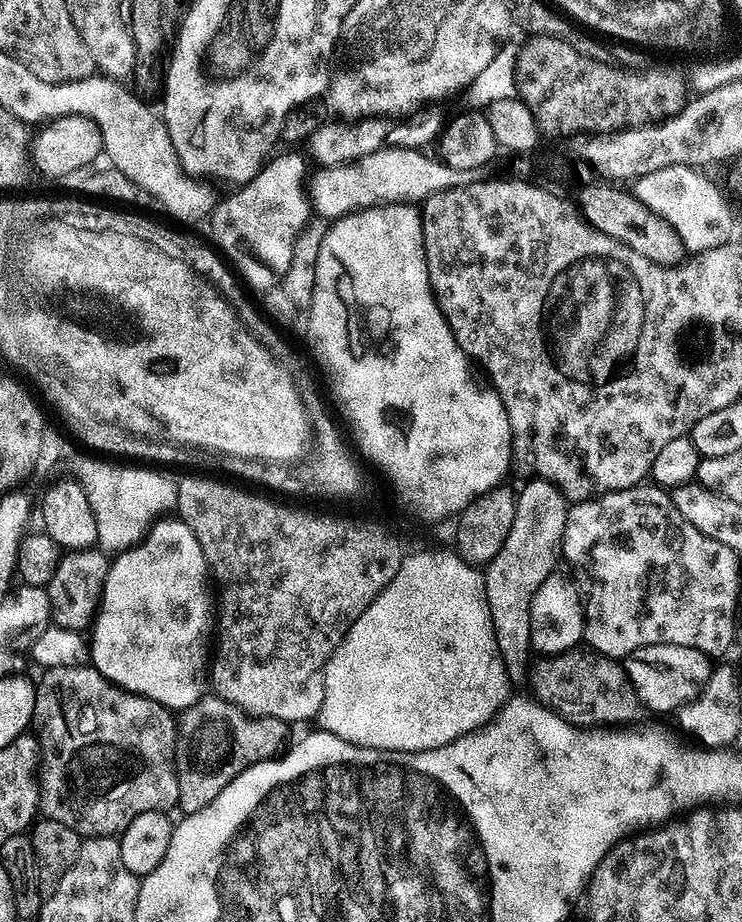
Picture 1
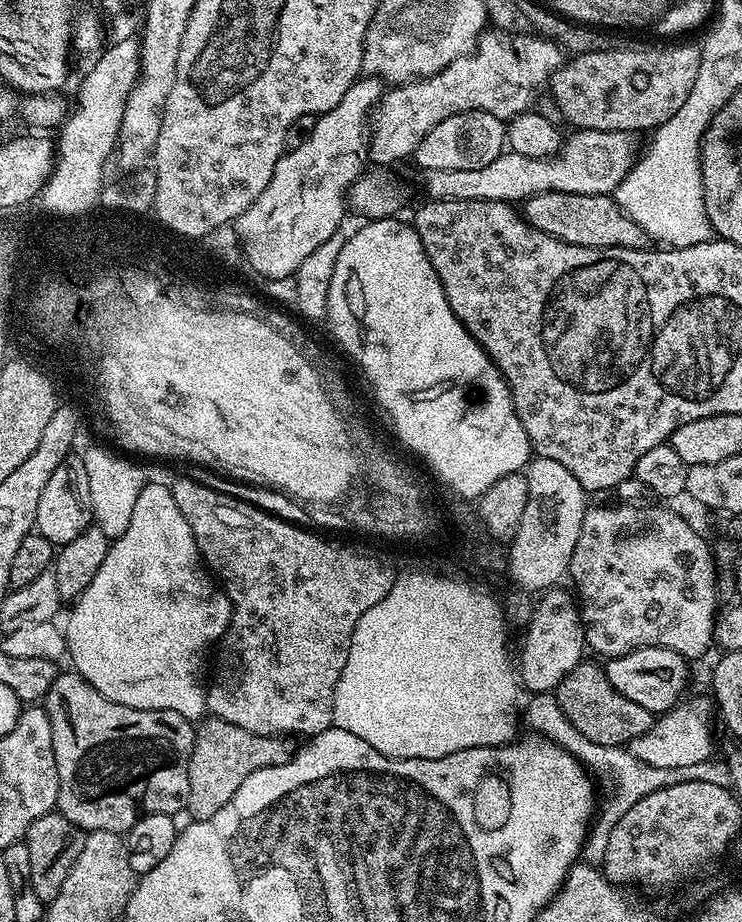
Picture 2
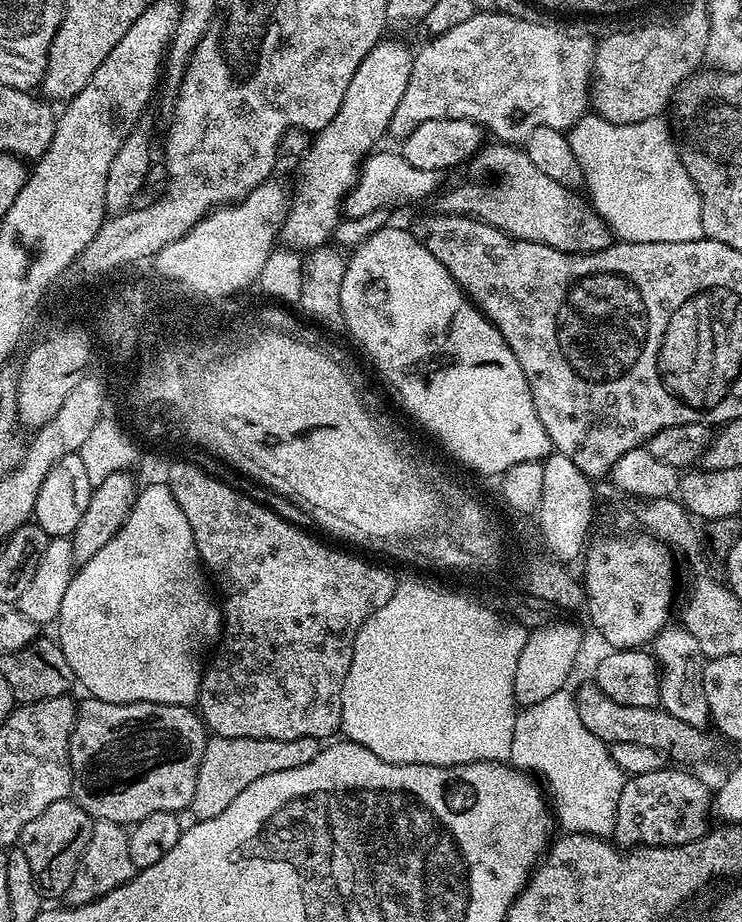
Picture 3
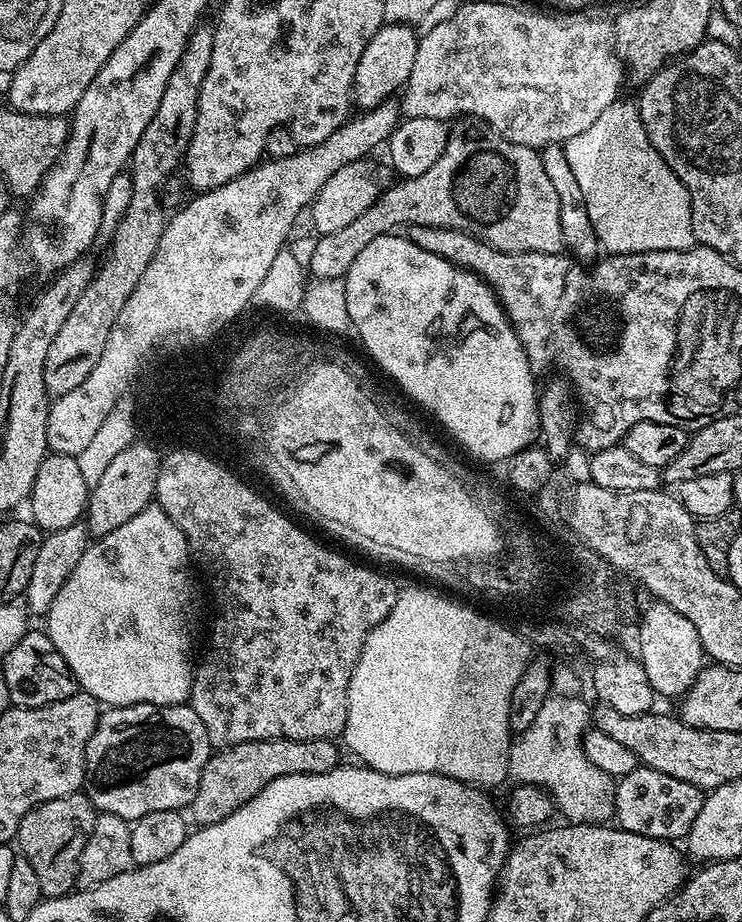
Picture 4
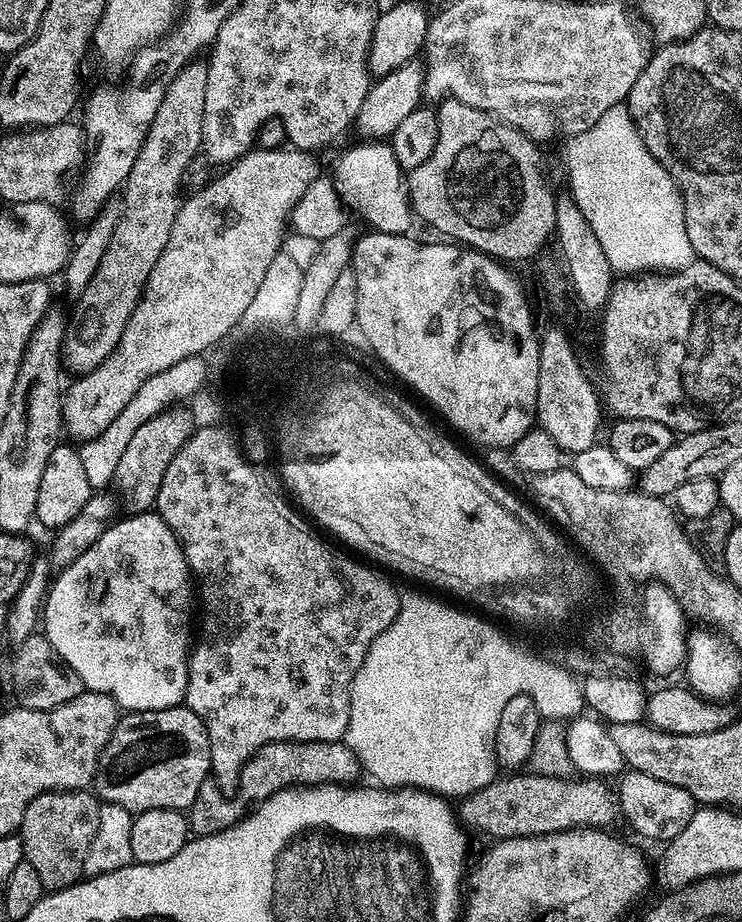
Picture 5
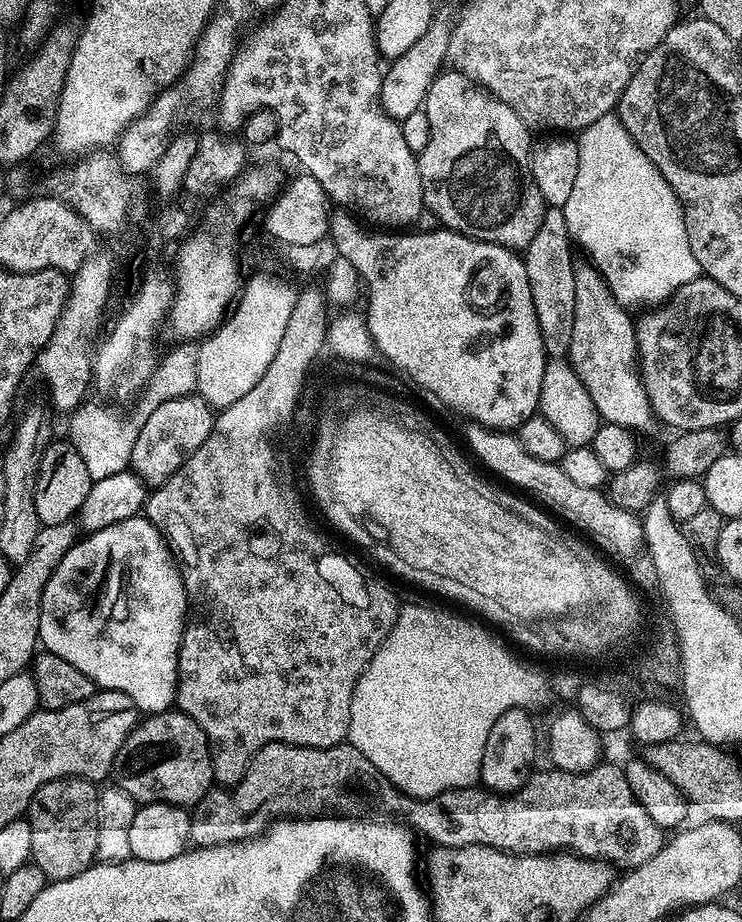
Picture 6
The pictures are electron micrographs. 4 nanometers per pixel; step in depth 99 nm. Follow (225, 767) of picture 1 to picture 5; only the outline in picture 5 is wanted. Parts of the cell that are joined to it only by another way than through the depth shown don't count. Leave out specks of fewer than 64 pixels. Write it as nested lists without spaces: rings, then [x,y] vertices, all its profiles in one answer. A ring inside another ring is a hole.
[[[287,740],[277,744],[267,744],[258,749],[246,762],[242,770],[240,789],[236,791],[235,796],[231,798],[223,796],[218,786],[211,782],[206,782],[202,790],[198,790],[198,798],[194,798],[192,807],[186,812],[188,826],[196,836],[218,834],[244,819],[253,806],[261,804],[284,789],[324,784],[352,786],[357,783],[355,780],[359,776],[362,776],[360,759],[348,749],[347,744],[339,740],[334,742]]]

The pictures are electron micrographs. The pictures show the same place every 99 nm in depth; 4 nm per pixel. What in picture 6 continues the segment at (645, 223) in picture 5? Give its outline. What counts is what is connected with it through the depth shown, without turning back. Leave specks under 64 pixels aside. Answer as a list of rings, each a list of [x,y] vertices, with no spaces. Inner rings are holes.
[[[609,114],[586,126],[576,140],[578,148],[578,174],[574,190],[563,206],[566,226],[575,247],[588,252],[591,267],[603,277],[612,297],[623,306],[630,304],[660,304],[671,297],[677,288],[683,287],[701,275],[694,250],[690,250],[690,238],[686,238],[684,209],[674,190],[662,178],[662,174],[642,154],[642,150],[630,138],[619,116]]]

